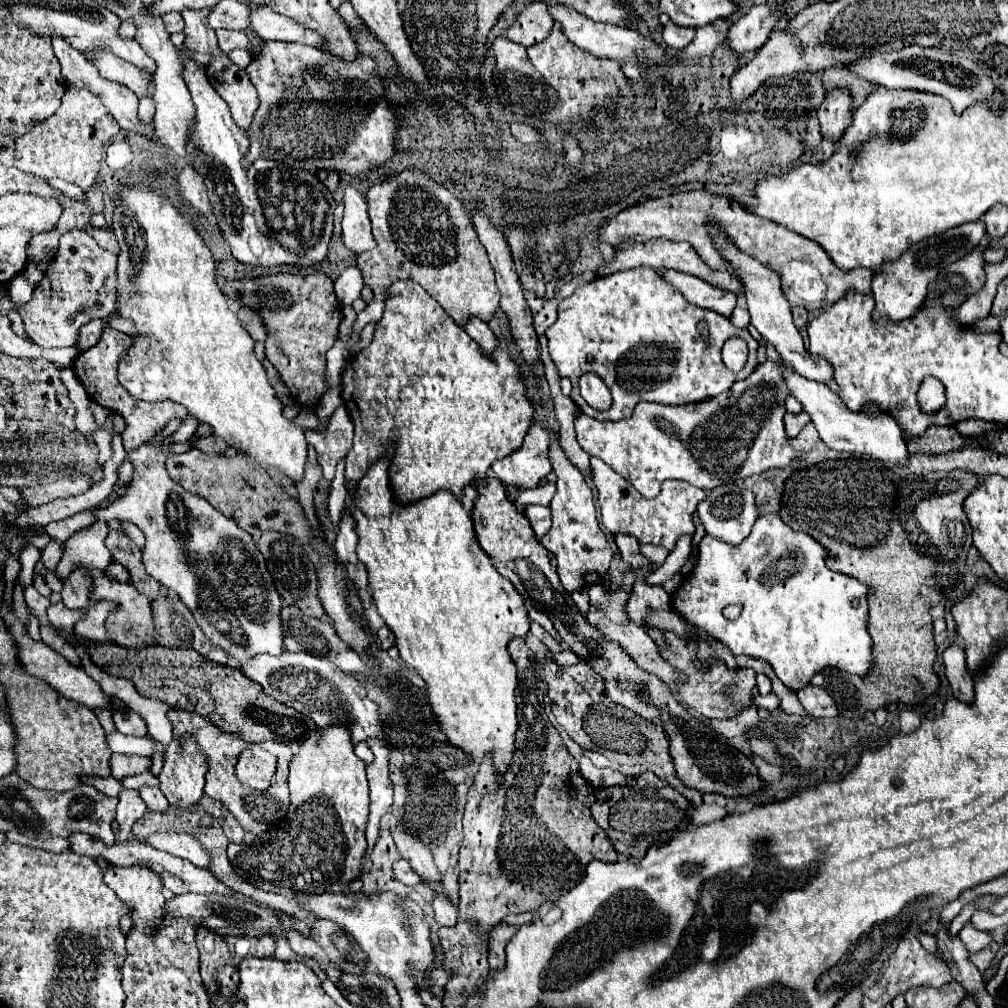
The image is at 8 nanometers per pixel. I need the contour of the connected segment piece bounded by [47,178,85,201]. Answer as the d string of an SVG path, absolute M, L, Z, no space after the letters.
M53 178L47 181L50 186L60 190L63 194L81 201L84 199L85 192L76 184L66 182L60 178Z

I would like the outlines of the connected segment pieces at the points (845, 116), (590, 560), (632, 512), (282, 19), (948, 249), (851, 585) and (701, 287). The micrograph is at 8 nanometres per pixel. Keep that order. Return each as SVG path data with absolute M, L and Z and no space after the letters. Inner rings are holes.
M843 89L829 91L817 111L817 117L821 123L821 135L837 143L851 123L851 95Z
M553 443L549 447L549 459L557 475L557 493L549 505L553 511L553 525L549 533L541 539L541 543L557 559L557 575L563 589L567 593L573 593L601 581L601 575L605 575L611 565L613 551L605 539L605 533L599 529L591 489L587 487L583 475L569 463L559 443Z
M591 457L591 469L595 477L595 487L599 491L601 521L609 533L631 533L639 539L639 543L653 543L665 549L673 549L681 535L695 533L693 513L697 509L697 503L705 499L703 489L697 489L685 481L665 481L661 485L661 493L655 499L643 499L635 491L635 487L619 473L615 473L605 461Z
M251 5L251 31L255 31L261 39L277 39L277 41L291 41L311 47L325 47L325 35L317 35L317 31L295 23L287 15L279 15L269 7Z
M981 219L977 223L963 223L961 227L945 231L945 235L933 235L929 239L913 243L913 247L909 247L909 251L905 251L901 259L885 263L883 269L877 271L877 279L873 279L873 299L875 299L873 321L887 317L889 321L897 323L915 315L925 301L927 285L939 275L941 269L973 251L983 235L985 235L985 223Z
M767 515L767 517L759 517L753 525L753 531L751 535L739 545L739 547L733 547L729 543L723 543L719 539L713 539L709 535L705 535L699 543L699 549L697 549L697 563L693 567L691 573L687 573L681 581L681 585L677 587L677 591L671 595L671 611L677 613L679 617L683 617L685 621L693 623L695 627L707 631L713 639L717 639L719 643L723 643L727 649L731 649L733 655L749 655L749 657L757 657L757 659L765 659L771 663L771 667L775 669L777 677L787 683L789 689L797 691L805 685L809 685L811 681L811 675L827 665L833 665L837 669L843 669L847 673L855 673L855 675L865 675L871 667L871 639L869 639L869 633L867 633L867 587L863 583L859 583L857 579L849 577L849 575L843 575L843 573L835 573L831 571L827 565L825 565L825 549L815 541L811 539L811 535L805 535L805 533L793 533L791 527L787 527L779 515ZM733 603L741 603L743 605L743 611L741 615L735 619L735 621L729 621L723 617L723 607L727 605L733 605Z
M661 269L661 277L675 289L679 291L689 303L717 311L725 317L731 315L733 307L737 305L737 297L733 293L725 293L721 289L711 287L709 283L697 279L695 275L673 271L673 269Z

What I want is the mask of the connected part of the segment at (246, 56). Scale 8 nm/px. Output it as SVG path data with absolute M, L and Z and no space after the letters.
M233 49L233 51L229 51L229 59L235 63L235 65L239 65L239 67L247 67L249 63L251 63L251 53L249 51L241 51L241 49Z

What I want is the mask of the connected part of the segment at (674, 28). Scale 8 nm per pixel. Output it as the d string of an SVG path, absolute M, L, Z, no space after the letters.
M671 21L663 29L663 41L667 43L667 47L671 47L675 51L679 51L685 45L689 45L691 39L693 39L693 35L695 35L693 27L679 27L679 25L671 23Z

